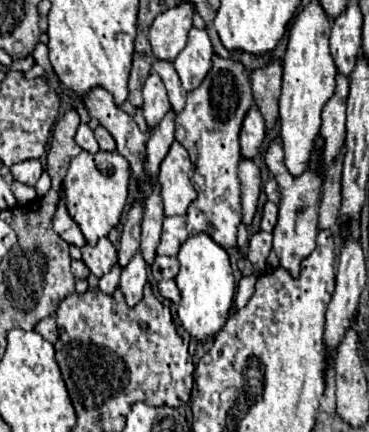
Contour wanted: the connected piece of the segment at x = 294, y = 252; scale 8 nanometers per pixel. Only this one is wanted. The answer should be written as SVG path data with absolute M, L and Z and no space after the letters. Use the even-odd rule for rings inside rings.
M278 138L270 144L266 152L266 164L270 172L274 174L282 200L278 204L278 224L274 228L274 252L280 260L280 266L288 270L294 278L300 276L302 270L302 258L310 256L310 252L316 248L316 234L318 234L318 202L320 202L320 186L322 186L322 176L318 176L318 152L314 154L314 160L310 162L310 172L306 176L300 176L294 180L290 172L286 172L286 166L282 164L282 144L278 144Z

